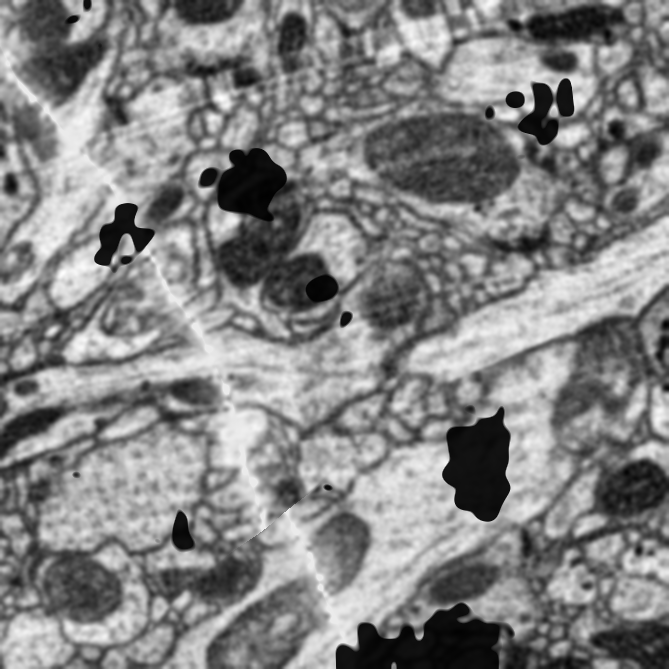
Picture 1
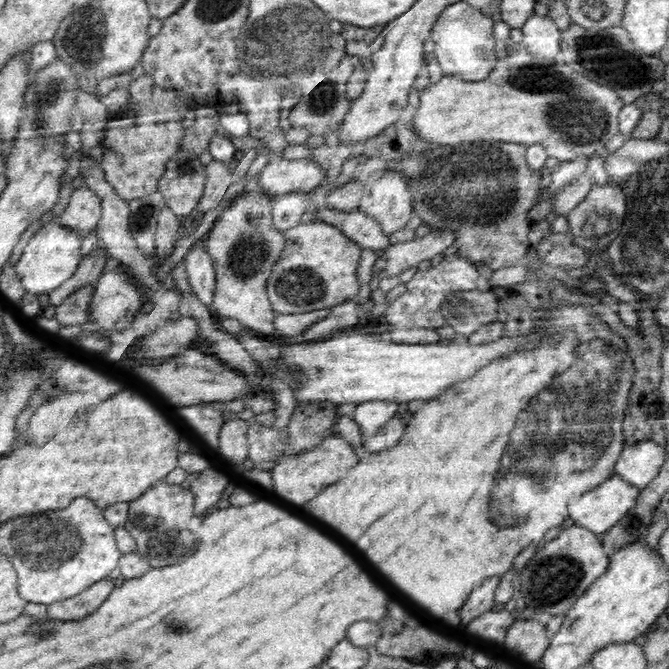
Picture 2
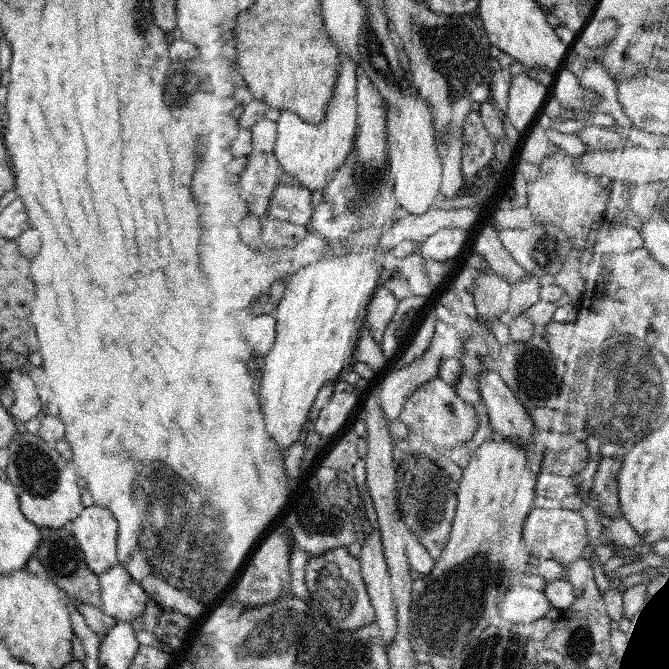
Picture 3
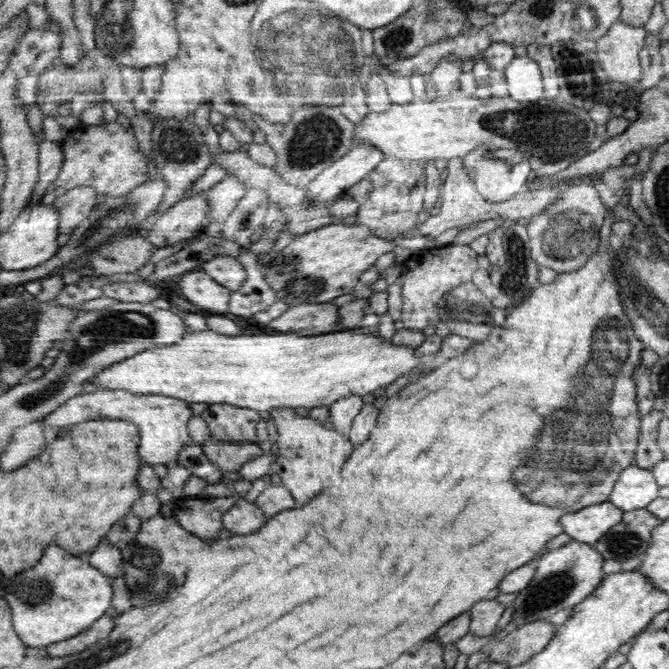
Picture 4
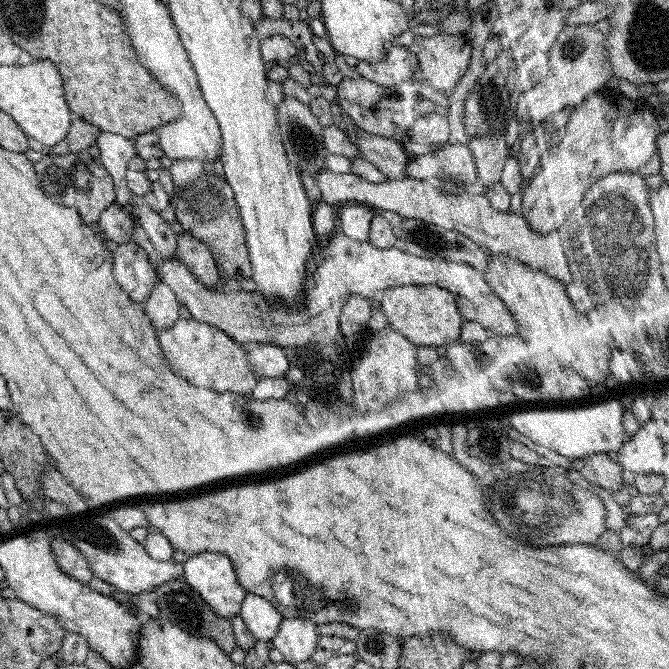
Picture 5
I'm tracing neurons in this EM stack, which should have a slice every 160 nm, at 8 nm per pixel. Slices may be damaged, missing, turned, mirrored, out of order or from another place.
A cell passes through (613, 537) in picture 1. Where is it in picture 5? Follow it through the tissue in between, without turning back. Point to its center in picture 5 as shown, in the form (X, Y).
(69, 561)

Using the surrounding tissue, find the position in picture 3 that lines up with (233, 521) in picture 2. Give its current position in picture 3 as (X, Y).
(184, 159)

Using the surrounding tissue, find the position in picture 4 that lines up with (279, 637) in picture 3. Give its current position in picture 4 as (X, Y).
(631, 281)

